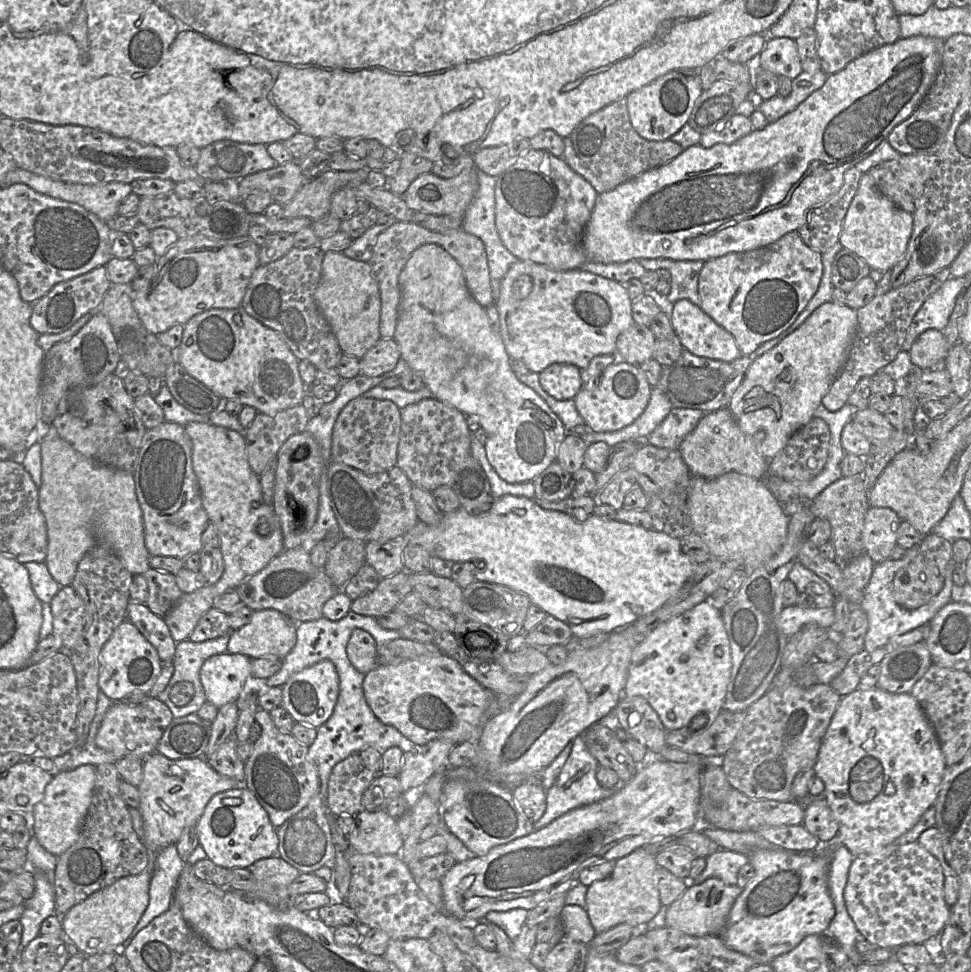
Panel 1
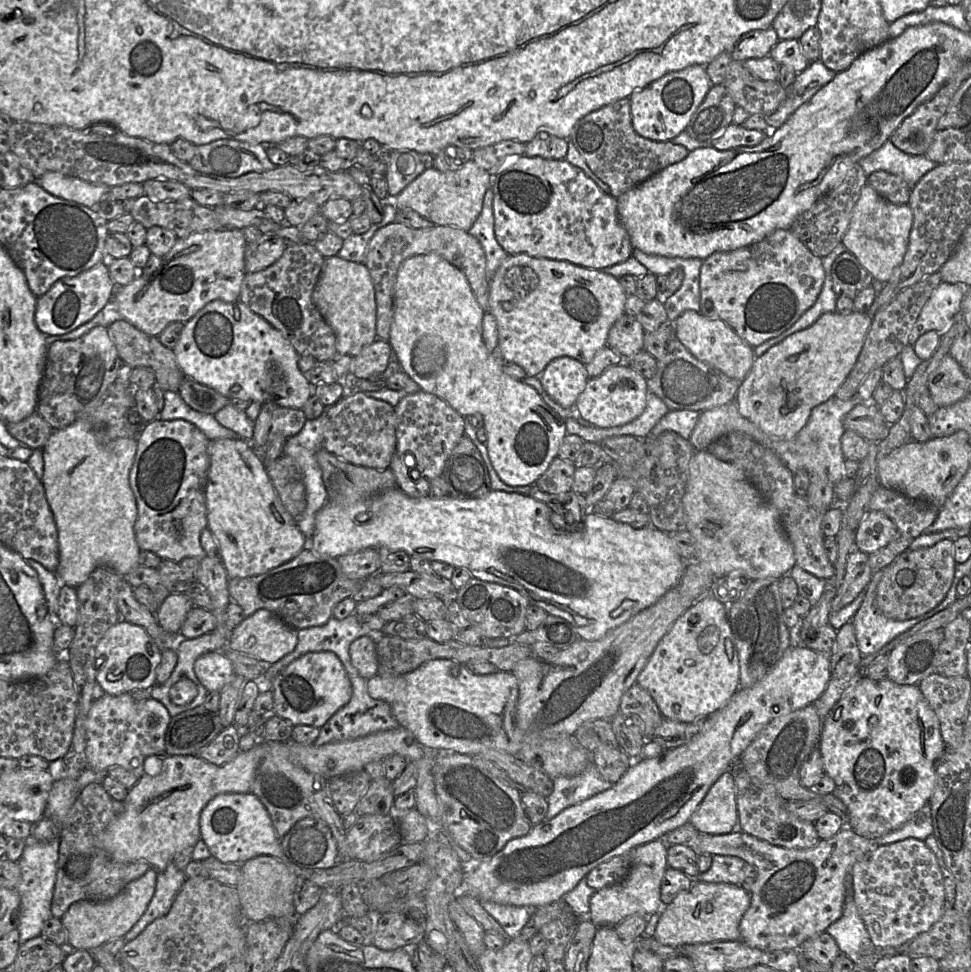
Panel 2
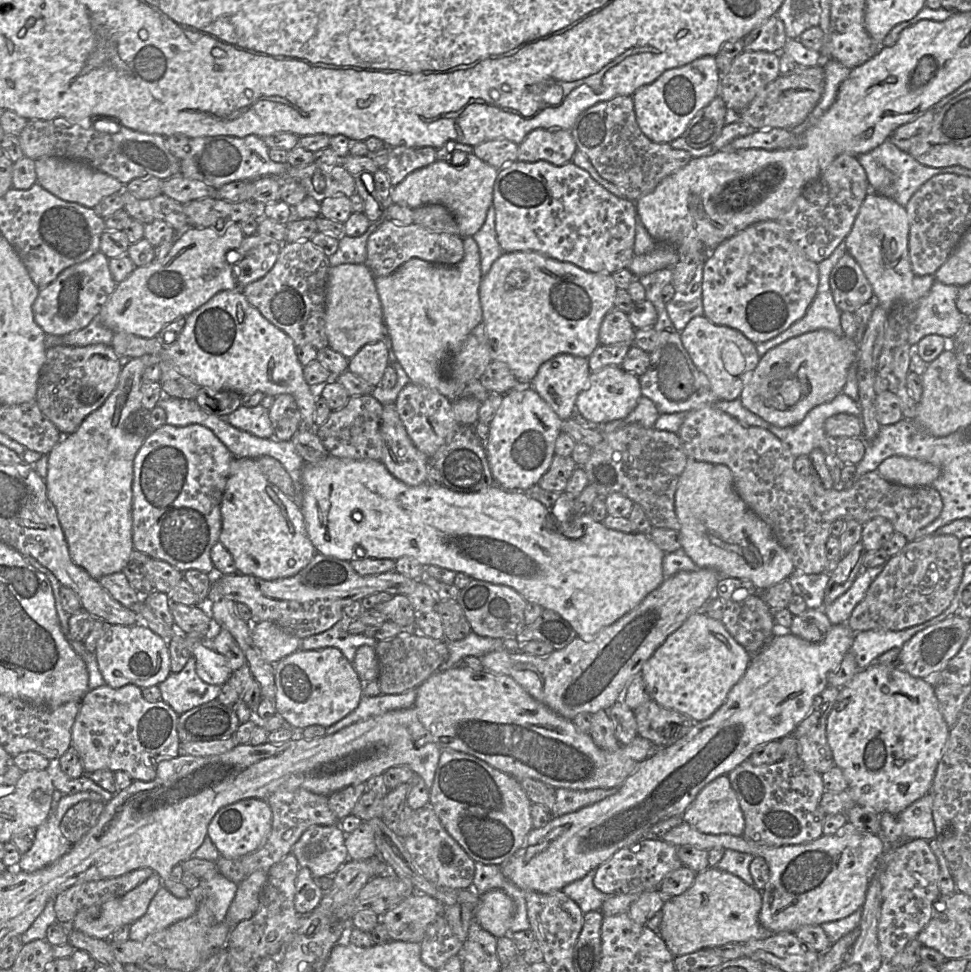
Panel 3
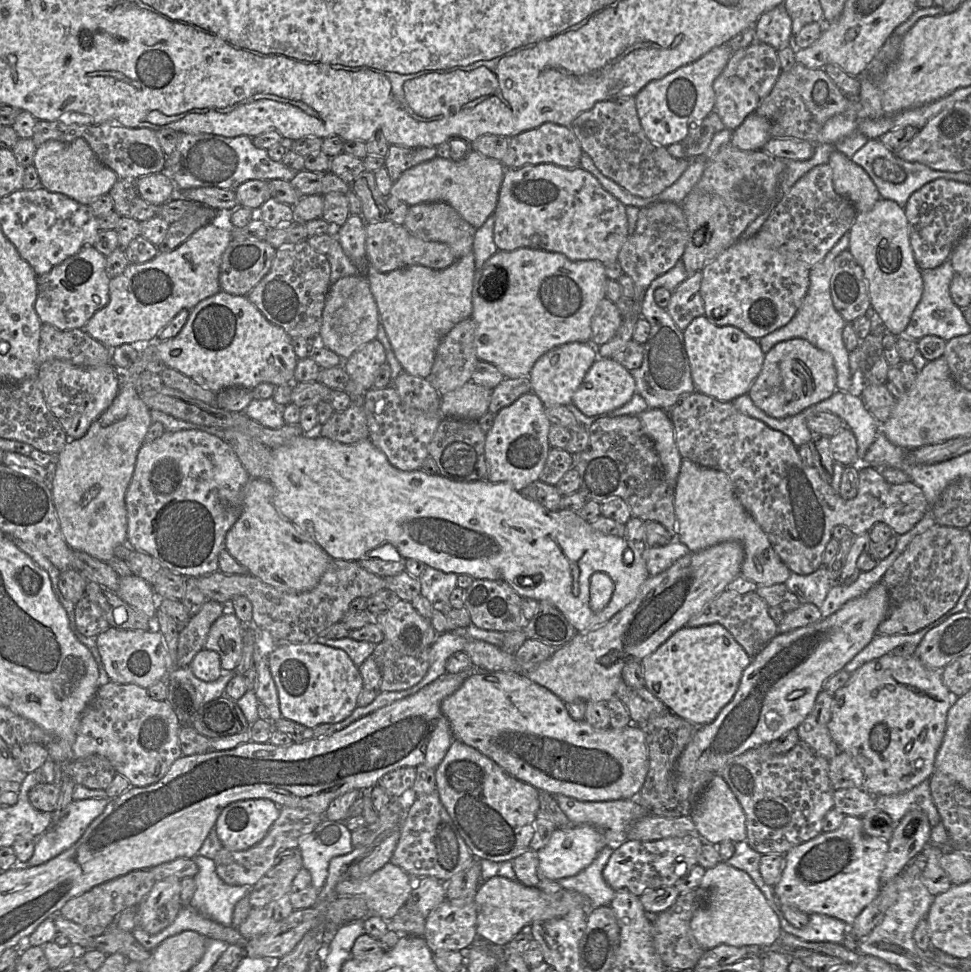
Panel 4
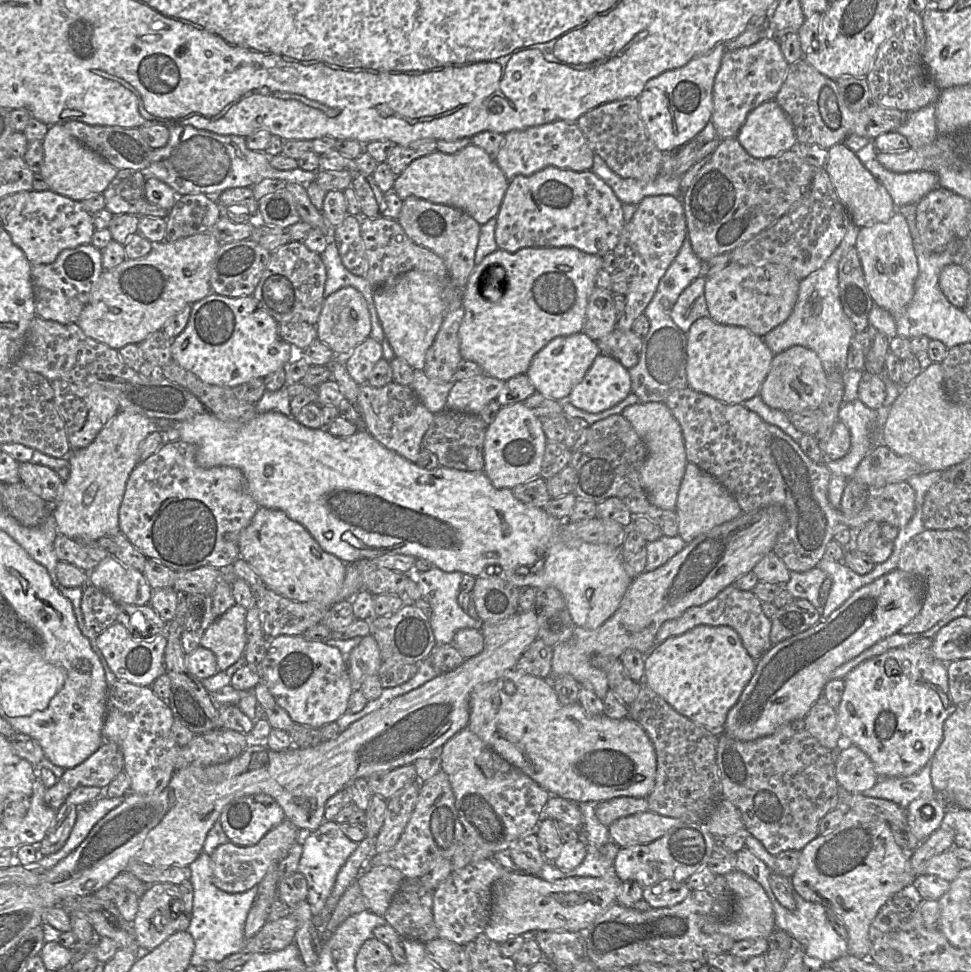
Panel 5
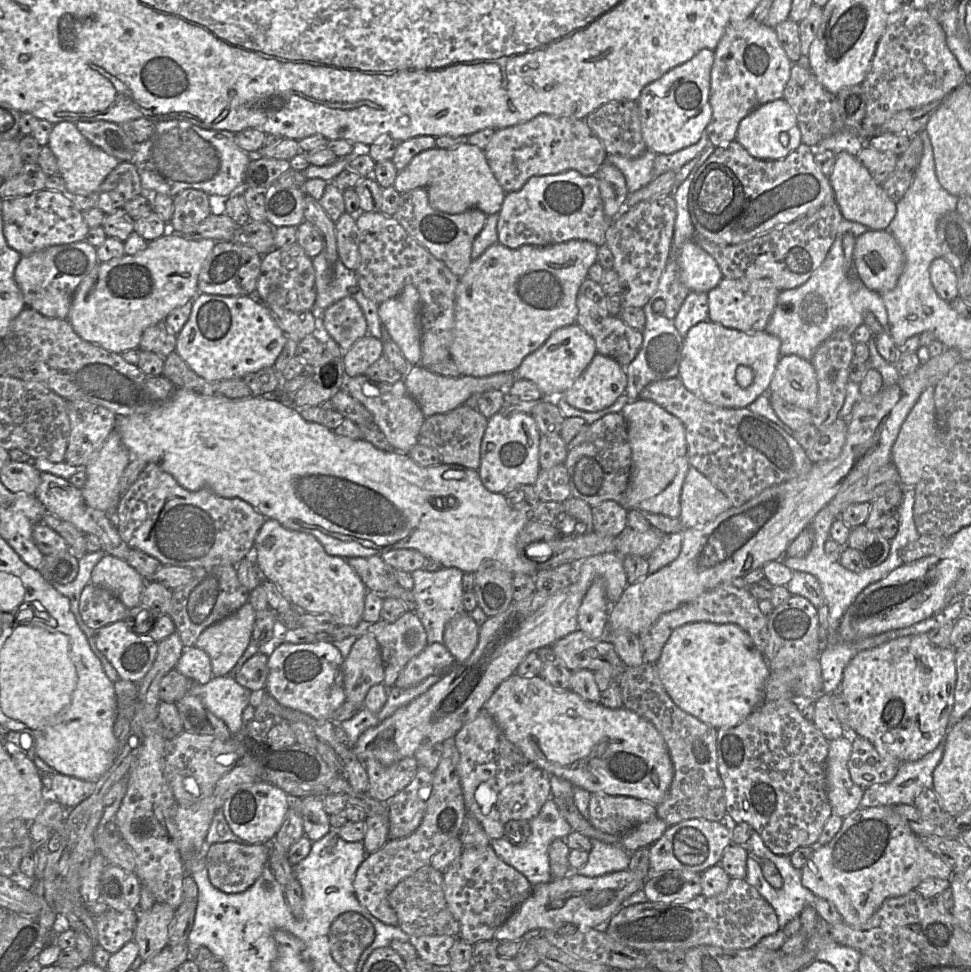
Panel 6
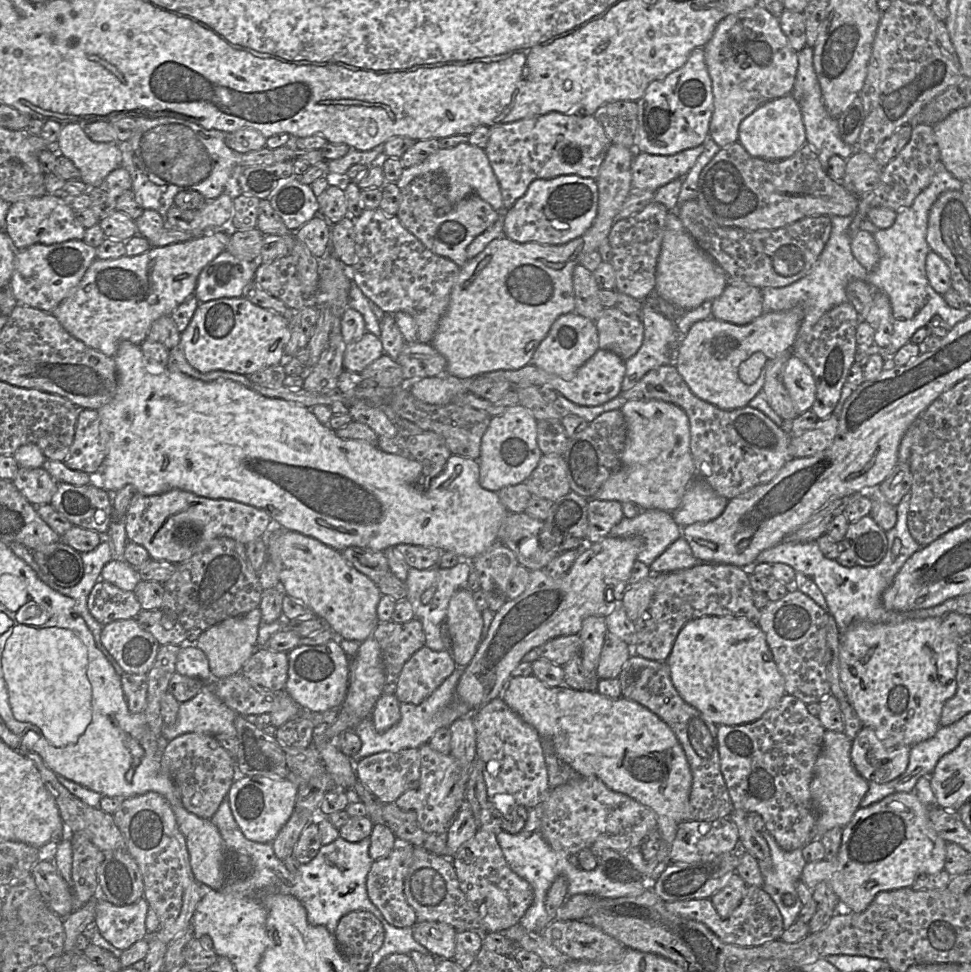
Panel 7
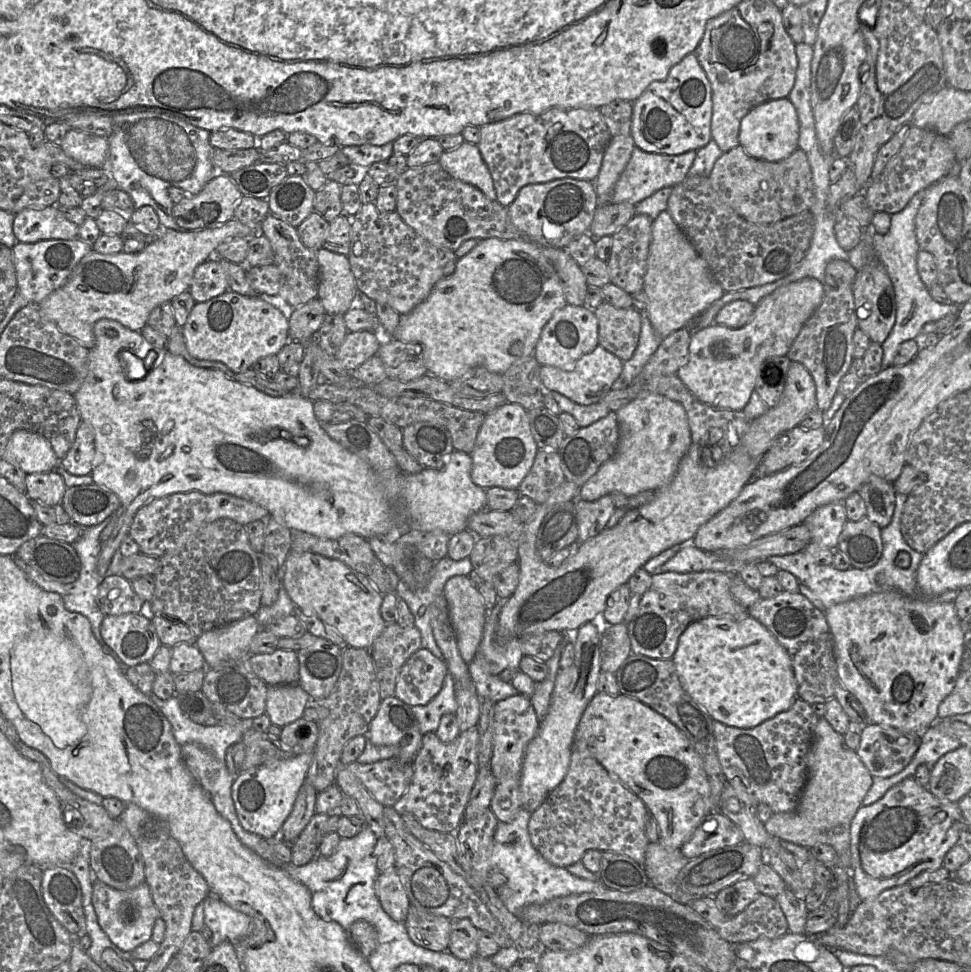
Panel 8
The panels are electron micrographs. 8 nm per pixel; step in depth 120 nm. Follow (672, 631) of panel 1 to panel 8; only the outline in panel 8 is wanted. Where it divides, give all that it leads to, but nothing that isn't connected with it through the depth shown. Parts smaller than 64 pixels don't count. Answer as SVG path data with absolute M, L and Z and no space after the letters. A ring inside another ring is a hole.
M749 615L743 619L735 619L730 616L706 617L694 621L687 626L678 639L677 649L672 657L677 675L683 689L691 698L704 707L713 720L717 720L729 726L738 728L753 728L776 714L788 710L797 696L797 682L792 666L792 660L787 650L777 641L774 635L758 620Z

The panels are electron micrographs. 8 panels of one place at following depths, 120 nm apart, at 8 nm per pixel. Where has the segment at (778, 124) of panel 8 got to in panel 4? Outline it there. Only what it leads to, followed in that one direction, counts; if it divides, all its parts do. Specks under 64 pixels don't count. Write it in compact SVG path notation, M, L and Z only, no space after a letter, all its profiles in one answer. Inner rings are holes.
M753 113L733 131L730 144L742 151L762 150L768 140L772 138L770 131L770 123Z

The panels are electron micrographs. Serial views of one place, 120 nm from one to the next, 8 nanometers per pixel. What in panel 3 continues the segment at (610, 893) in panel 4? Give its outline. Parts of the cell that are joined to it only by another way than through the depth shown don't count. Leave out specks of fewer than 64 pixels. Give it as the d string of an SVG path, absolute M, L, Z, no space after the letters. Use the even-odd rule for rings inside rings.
M596 869L590 870L583 878L562 889L565 895L578 904L584 914L589 911L600 910L603 902L609 896L598 890L593 884Z

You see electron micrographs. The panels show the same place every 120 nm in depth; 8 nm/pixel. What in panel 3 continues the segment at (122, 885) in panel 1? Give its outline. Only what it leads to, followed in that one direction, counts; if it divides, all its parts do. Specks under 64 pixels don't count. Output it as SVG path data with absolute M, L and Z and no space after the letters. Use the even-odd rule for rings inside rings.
M154 873L125 895L102 904L98 918L94 919L86 911L80 910L70 927L88 936L109 940L119 927L132 925L147 912L161 885L160 876Z

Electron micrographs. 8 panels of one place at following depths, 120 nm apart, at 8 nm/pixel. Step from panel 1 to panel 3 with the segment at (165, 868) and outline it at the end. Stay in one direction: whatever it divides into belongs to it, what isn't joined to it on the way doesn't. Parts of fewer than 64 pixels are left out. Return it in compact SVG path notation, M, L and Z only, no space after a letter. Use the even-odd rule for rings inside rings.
M161 885L147 912L130 925L129 940L143 941L151 934L191 917L195 914L200 900L200 887L189 891L186 898L177 898Z

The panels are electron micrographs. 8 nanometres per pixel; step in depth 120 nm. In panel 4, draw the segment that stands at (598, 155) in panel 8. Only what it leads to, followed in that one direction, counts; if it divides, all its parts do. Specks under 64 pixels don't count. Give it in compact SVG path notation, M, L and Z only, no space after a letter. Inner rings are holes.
M544 123L535 129L509 138L507 152L499 161L504 169L518 169L527 165L538 164L554 164L562 168L577 168L580 167L581 155L581 146L571 127Z

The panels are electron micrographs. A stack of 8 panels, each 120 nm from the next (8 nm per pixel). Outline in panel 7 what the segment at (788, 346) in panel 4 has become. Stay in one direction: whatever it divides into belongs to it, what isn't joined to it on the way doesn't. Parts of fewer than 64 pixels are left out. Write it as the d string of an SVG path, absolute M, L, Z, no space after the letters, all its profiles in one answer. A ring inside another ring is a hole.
M791 355L784 368L784 384L797 415L812 408L816 398L816 384L811 369Z

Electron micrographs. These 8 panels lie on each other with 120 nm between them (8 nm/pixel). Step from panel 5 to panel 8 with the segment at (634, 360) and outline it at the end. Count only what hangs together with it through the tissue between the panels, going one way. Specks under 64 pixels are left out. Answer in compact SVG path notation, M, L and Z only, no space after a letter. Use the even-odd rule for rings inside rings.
M603 302L594 309L598 321L598 342L623 362L635 352L641 332L640 312L634 307L616 308Z

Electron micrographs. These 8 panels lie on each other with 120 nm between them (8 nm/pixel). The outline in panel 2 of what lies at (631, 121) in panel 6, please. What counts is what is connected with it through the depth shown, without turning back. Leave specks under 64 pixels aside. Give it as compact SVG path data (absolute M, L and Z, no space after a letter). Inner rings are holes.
M623 98L595 110L574 125L570 139L589 169L610 188L616 199L662 169L680 162L688 155L682 145L671 141L652 141L638 135L631 122L629 99Z

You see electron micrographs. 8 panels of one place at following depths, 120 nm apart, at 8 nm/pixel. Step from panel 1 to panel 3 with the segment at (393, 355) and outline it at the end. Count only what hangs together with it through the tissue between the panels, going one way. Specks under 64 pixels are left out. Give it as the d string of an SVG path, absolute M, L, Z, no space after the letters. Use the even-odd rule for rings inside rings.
M383 341L363 346L348 362L348 371L362 378L374 388L380 386L389 365L388 349Z

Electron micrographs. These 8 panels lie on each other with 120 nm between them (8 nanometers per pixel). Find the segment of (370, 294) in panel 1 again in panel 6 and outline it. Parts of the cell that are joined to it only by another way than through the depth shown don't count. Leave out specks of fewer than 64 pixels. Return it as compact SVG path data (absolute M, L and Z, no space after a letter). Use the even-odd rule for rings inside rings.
M344 297L321 315L321 328L347 352L356 341L368 334L365 315L353 297Z

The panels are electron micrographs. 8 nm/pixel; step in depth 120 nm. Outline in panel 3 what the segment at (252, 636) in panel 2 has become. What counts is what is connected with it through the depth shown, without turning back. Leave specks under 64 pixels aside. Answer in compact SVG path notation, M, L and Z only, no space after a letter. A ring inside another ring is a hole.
M270 621L251 624L251 637L264 659L273 665L300 649L298 637Z

